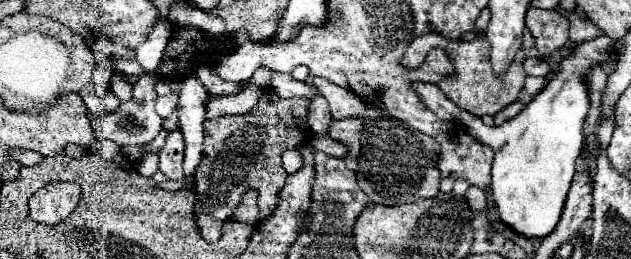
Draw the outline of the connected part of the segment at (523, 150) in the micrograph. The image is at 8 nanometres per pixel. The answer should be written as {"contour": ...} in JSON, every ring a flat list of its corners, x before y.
{"contour":[[598,37,598,39,590,39,590,41,582,41,574,47,570,47,568,55,564,55,560,59,560,67,556,71,552,71,546,87,510,121,502,123,502,125,484,125,482,119,470,111,462,111,462,107,458,107,456,103,452,103,438,85,434,83,424,83,424,81,416,81,414,83,414,91,416,95,422,99,422,103,426,105,426,109,434,111,434,115,442,121,458,121,466,127,468,135,472,139,476,139,478,143,484,143,488,147,494,149,494,163,492,163,492,193,494,193,494,201,500,213,500,219,512,227,514,231,526,235,526,237,546,237,548,233,554,231,556,223,560,221,562,215,562,207,576,171,576,159,584,149,584,123,588,117,588,109,590,109,590,87,588,87,588,75,590,71,600,65,604,59,608,59,608,55,614,49,614,41,610,37]]}

